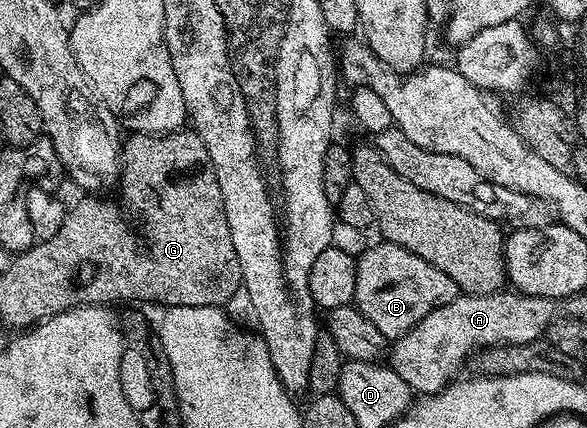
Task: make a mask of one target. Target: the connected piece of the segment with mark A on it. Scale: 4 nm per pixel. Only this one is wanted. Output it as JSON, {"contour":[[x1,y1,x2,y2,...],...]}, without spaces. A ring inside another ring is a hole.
{"contour":[[514,289,494,291,488,295,460,293,456,299,429,313,429,317,425,317,409,333,390,344,389,366,411,387,412,392,423,397,438,395,451,386,463,362,478,347,494,349,500,345,532,343,535,339,544,338,556,314,555,307,552,300,521,295]]}

